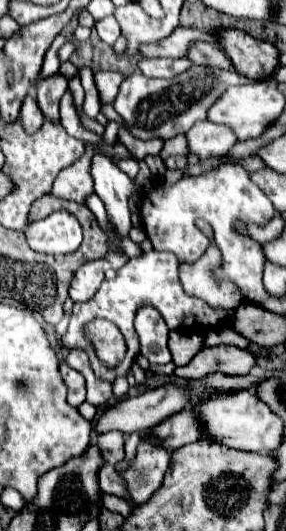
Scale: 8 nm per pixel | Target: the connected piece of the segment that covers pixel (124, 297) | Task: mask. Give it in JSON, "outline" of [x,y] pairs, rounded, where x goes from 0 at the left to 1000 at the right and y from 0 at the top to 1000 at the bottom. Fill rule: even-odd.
{"outline":[[[531,471],[531,475],[490,478],[483,486],[455,486],[448,497],[413,508],[413,520],[399,527],[357,531],[357,539],[329,561],[315,561],[308,569],[287,569],[287,573],[259,573],[245,614],[217,640],[245,655],[266,655],[266,652],[294,655],[308,663],[336,708],[399,719],[399,712],[413,704],[441,704],[441,697],[469,682],[469,670],[490,663],[486,637],[469,620],[469,588],[483,588],[483,580],[497,580],[497,576],[545,580],[566,591],[573,606],[587,606],[594,621],[636,621],[636,618],[643,621],[692,621],[692,618],[734,621],[769,610],[797,610],[825,588],[825,580],[804,580],[804,584],[734,580],[734,573],[706,569],[699,561],[643,554],[643,546],[622,531],[622,486],[601,475],[538,475]],[[329,603],[385,603],[392,610],[413,614],[413,621],[427,625],[427,633],[441,640],[441,670],[399,693],[378,693],[364,682],[346,678],[329,652],[301,629],[301,610],[315,610]]]}

